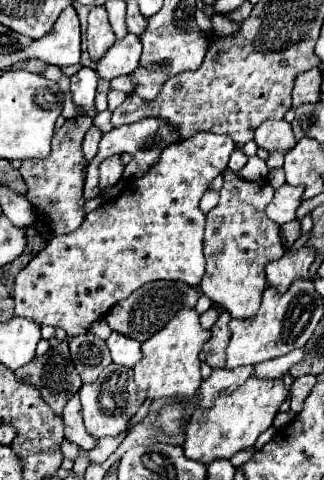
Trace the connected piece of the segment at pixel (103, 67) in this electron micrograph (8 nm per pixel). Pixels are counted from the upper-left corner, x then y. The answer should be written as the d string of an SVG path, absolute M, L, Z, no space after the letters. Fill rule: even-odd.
M127 33L123 39L117 39L111 49L97 61L97 75L105 81L111 81L119 75L133 73L133 69L139 65L141 49L139 35Z

